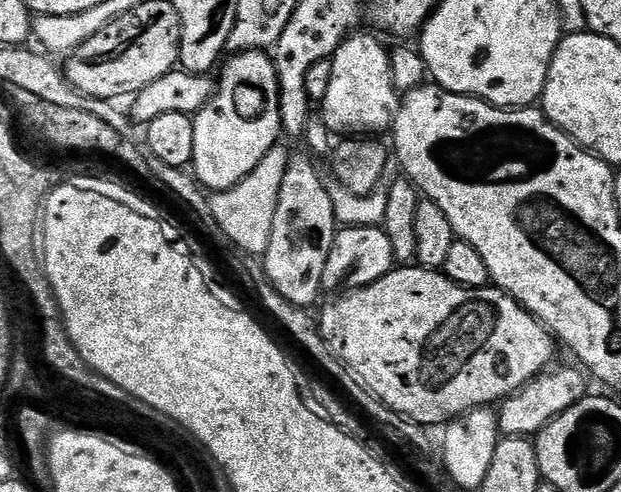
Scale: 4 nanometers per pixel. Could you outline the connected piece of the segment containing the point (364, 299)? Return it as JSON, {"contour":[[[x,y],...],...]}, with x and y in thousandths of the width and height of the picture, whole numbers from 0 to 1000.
{"contour":[[[636,543],[618,557],[605,575],[585,587],[559,593],[556,600],[538,608],[533,620],[522,622],[519,644],[514,642],[510,654],[512,669],[519,675],[519,685],[528,697],[531,711],[576,764],[583,780],[602,797],[602,805],[614,811],[626,831],[634,831],[649,848],[665,856],[668,864],[681,868],[691,868],[691,864],[712,868],[742,848],[746,839],[758,839],[762,831],[807,819],[849,783],[857,768],[881,756],[894,740],[892,701],[895,703],[895,687],[892,679],[866,646],[855,640],[829,604],[818,602],[810,587],[800,583],[750,587],[702,547]]]}

